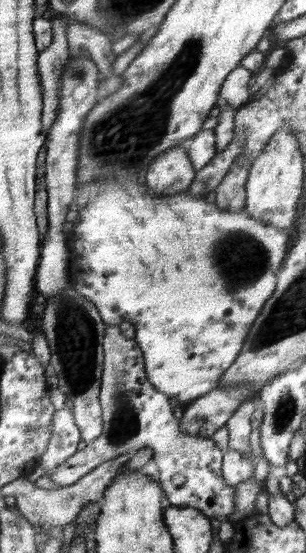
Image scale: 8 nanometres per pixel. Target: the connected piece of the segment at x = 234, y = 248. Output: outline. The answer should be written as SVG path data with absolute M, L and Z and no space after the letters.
M138 182L124 184L124 186L122 184L106 186L106 190L94 200L94 206L86 206L84 210L80 210L78 206L78 211L75 227L69 232L70 238L74 238L72 240L74 252L78 255L74 258L74 266L72 266L72 278L74 278L72 291L78 298L93 303L105 326L119 326L122 322L134 324L136 328L134 340L143 352L146 374L155 390L189 404L217 389L218 381L229 370L229 366L237 360L246 335L260 315L263 305L274 292L276 272L280 270L282 262L285 262L284 258L287 258L284 254L288 248L288 234L269 222L250 218L245 209L240 212L222 210L216 203L208 203L204 197L194 196L187 190L174 196L155 196L149 193L148 186L140 186Z

